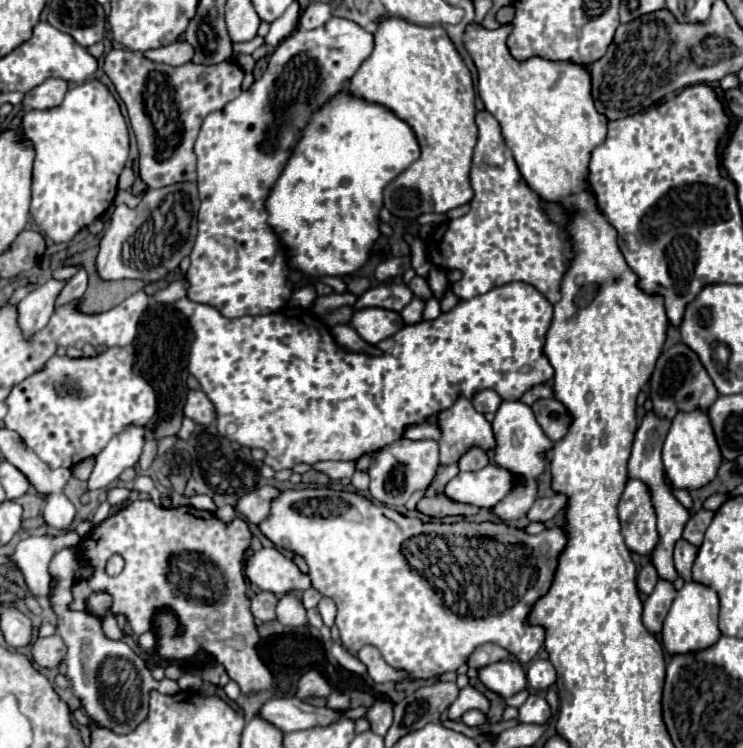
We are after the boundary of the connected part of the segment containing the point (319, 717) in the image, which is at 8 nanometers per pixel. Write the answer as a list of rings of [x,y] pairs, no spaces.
[[[270,698],[262,704],[258,716],[276,726],[280,732],[294,732],[310,726],[326,726],[338,718],[338,712],[326,706],[310,706],[300,698]]]

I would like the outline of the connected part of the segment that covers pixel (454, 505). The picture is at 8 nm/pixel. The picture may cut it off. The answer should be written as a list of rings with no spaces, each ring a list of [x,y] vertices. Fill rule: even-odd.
[[[438,492],[434,498],[422,498],[416,506],[418,512],[430,516],[430,518],[444,518],[444,516],[474,516],[480,510],[476,506],[462,506],[458,502],[450,502],[448,498],[442,498],[442,492]]]

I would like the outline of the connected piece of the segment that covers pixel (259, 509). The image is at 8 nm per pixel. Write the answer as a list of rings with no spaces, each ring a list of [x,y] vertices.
[[[262,486],[262,488],[256,488],[248,494],[244,494],[238,504],[236,504],[236,510],[238,514],[246,520],[246,522],[252,522],[252,524],[258,524],[266,518],[266,514],[270,512],[270,500],[278,496],[278,490],[272,488],[272,486]]]

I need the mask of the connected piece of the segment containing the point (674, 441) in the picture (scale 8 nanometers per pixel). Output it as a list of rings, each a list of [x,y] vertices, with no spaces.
[[[706,412],[678,414],[678,418],[672,420],[672,426],[662,448],[662,462],[666,478],[678,490],[698,490],[716,478],[722,454],[718,450],[718,444],[714,442],[714,432],[710,430],[710,420],[706,418]]]

